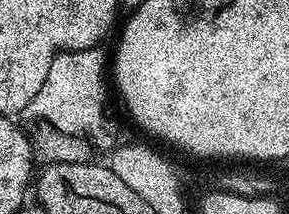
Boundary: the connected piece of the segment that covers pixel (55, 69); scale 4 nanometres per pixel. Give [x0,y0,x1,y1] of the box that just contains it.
[26,49,107,146]

